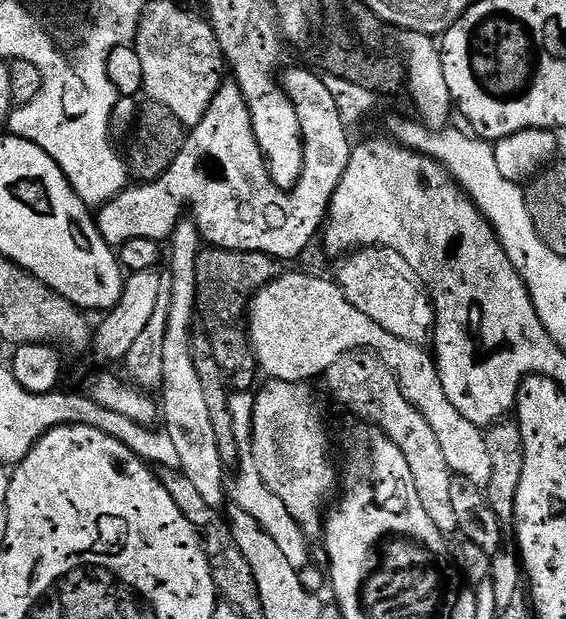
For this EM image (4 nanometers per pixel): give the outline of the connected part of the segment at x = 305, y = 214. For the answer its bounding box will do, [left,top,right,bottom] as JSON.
[97,68,353,262]

